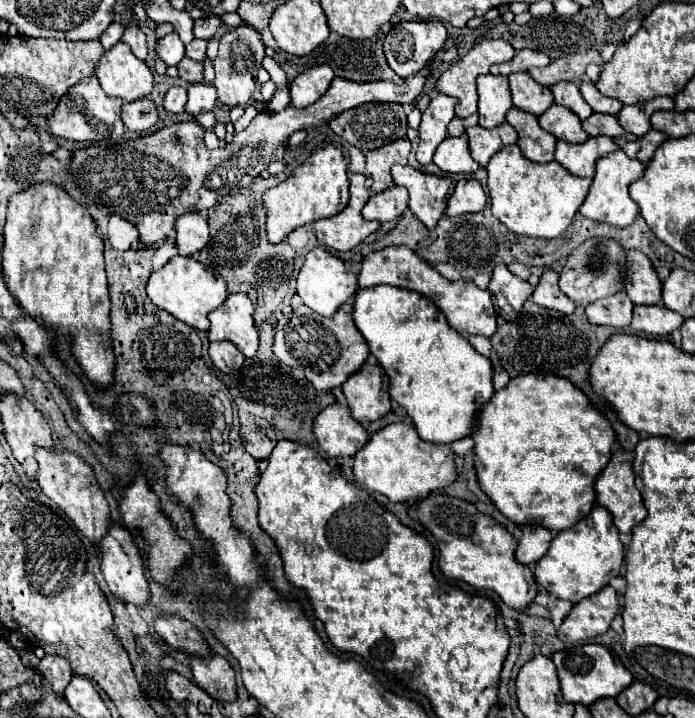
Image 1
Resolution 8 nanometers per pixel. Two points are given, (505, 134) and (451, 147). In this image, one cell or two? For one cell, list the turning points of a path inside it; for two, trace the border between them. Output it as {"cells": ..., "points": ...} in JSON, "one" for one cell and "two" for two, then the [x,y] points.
{"cells":"two","points":[[465,133],[469,136],[468,144],[470,156],[476,162],[478,162],[479,167]]}

